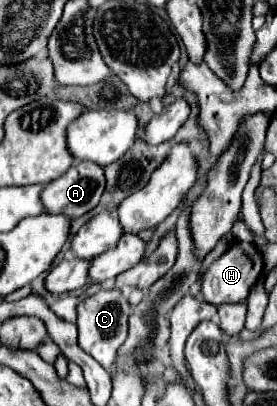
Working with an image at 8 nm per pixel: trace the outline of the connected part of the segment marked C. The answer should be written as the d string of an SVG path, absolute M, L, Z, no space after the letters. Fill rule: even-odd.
M99 290L97 294L81 300L77 306L77 328L79 328L79 346L91 354L103 368L109 368L115 362L117 348L125 342L127 338L127 328L129 328L129 312L131 304L125 298L123 292L119 290Z

